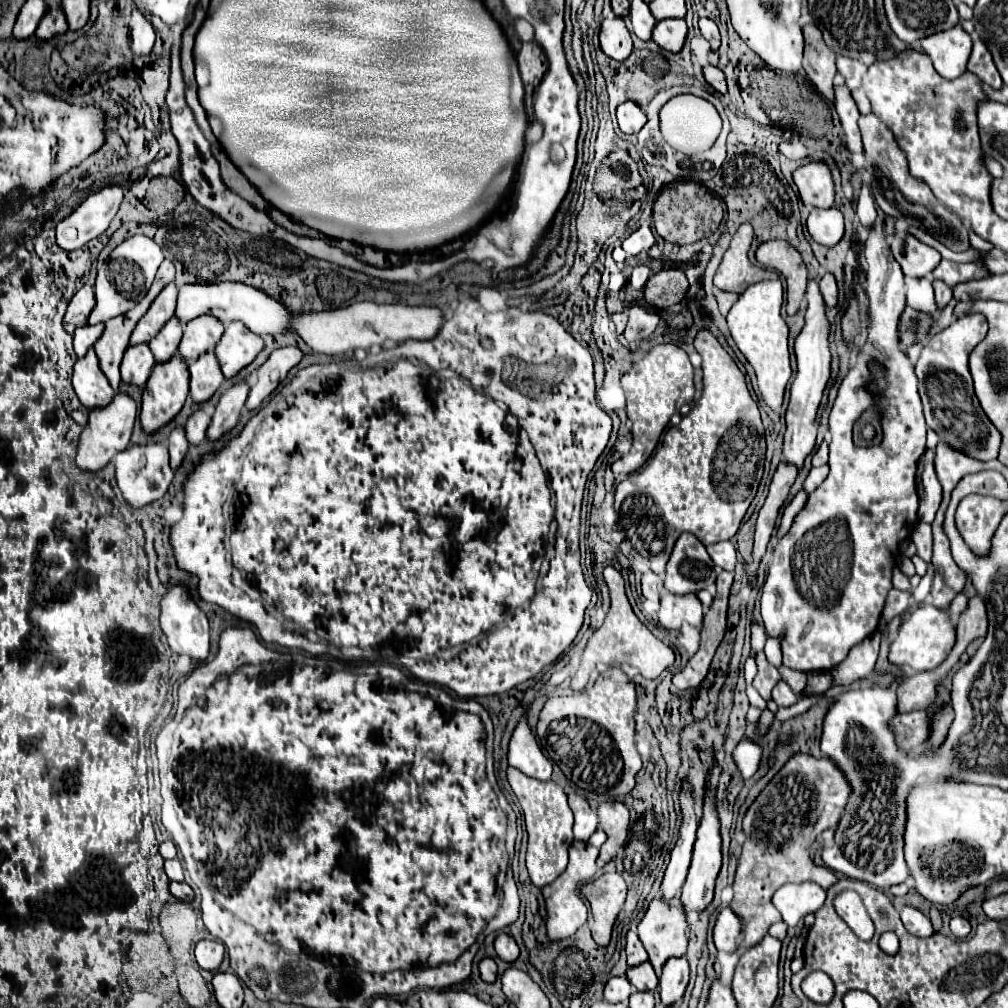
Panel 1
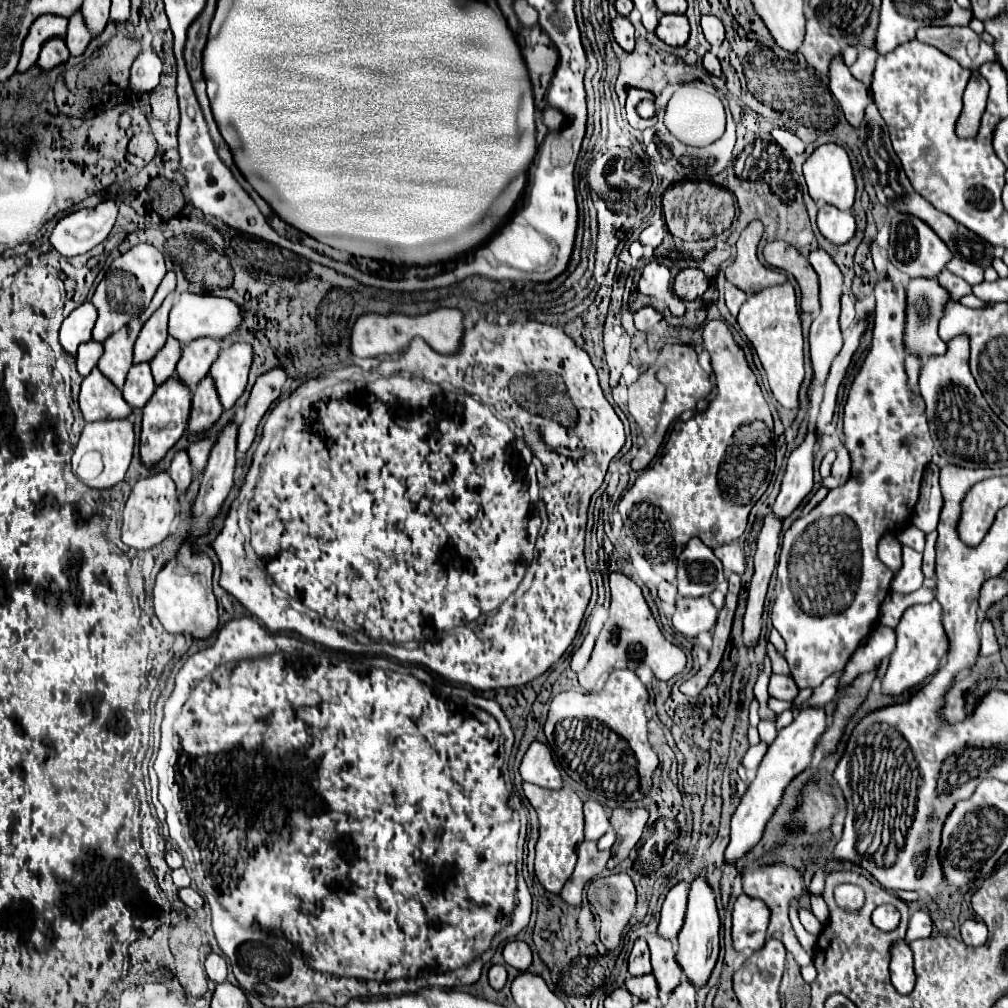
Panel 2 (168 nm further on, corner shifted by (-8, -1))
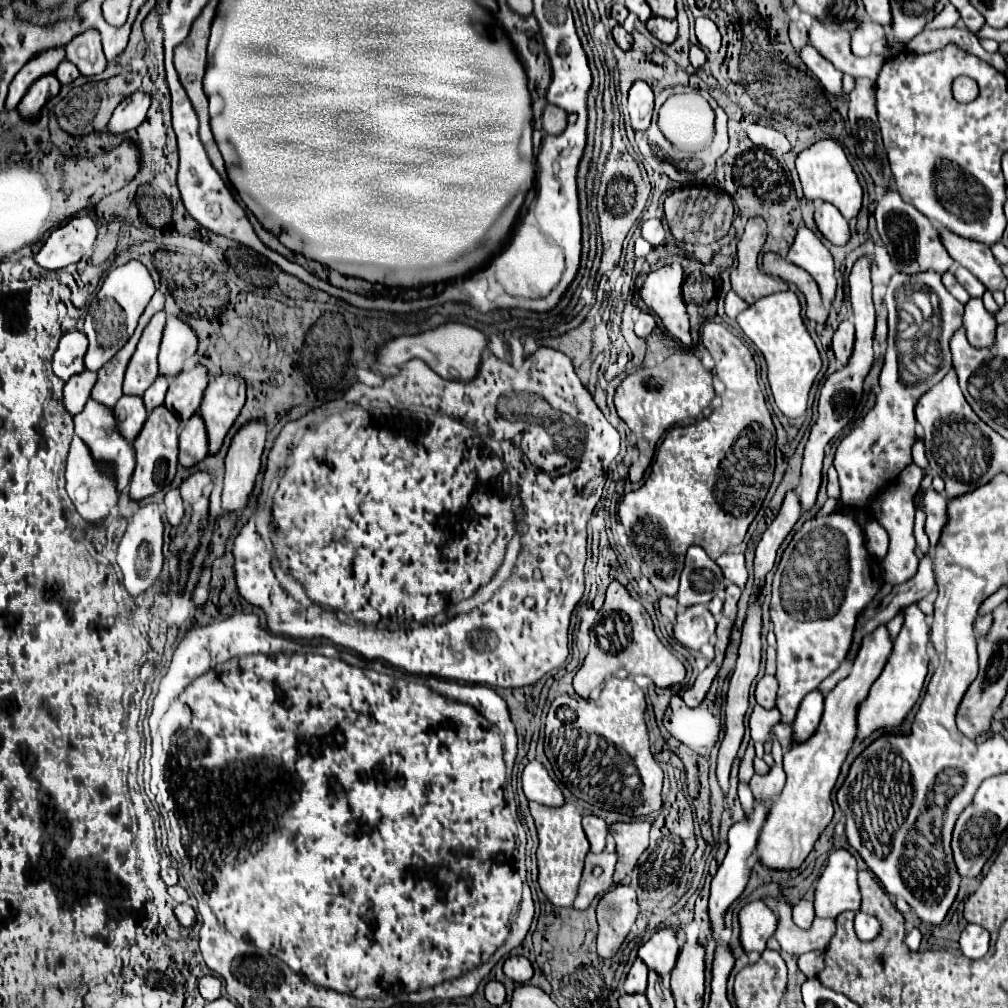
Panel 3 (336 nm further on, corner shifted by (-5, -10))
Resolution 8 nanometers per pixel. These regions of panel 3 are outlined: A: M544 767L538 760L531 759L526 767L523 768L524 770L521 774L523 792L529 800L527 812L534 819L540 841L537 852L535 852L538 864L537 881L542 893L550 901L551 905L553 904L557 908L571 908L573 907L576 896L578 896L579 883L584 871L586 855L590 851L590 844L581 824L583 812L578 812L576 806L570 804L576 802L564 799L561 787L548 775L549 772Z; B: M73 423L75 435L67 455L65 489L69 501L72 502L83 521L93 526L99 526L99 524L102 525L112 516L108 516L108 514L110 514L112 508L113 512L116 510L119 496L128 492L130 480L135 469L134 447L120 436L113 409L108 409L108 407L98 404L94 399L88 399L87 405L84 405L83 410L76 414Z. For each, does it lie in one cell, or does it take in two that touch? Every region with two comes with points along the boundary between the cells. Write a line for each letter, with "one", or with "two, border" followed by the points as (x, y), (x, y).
A: two, border (529, 801), (536, 801), (551, 806), (559, 806), (567, 801)
B: two, border (75, 435), (82, 440), (91, 457), (98, 464), (104, 465), (108, 469), (119, 495)

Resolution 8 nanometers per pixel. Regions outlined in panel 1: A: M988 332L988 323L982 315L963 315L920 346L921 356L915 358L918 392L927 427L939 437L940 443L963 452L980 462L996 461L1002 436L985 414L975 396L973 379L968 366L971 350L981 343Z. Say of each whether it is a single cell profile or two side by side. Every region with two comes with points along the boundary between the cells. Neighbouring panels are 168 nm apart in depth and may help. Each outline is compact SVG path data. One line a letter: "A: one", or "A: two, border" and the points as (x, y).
A: one

